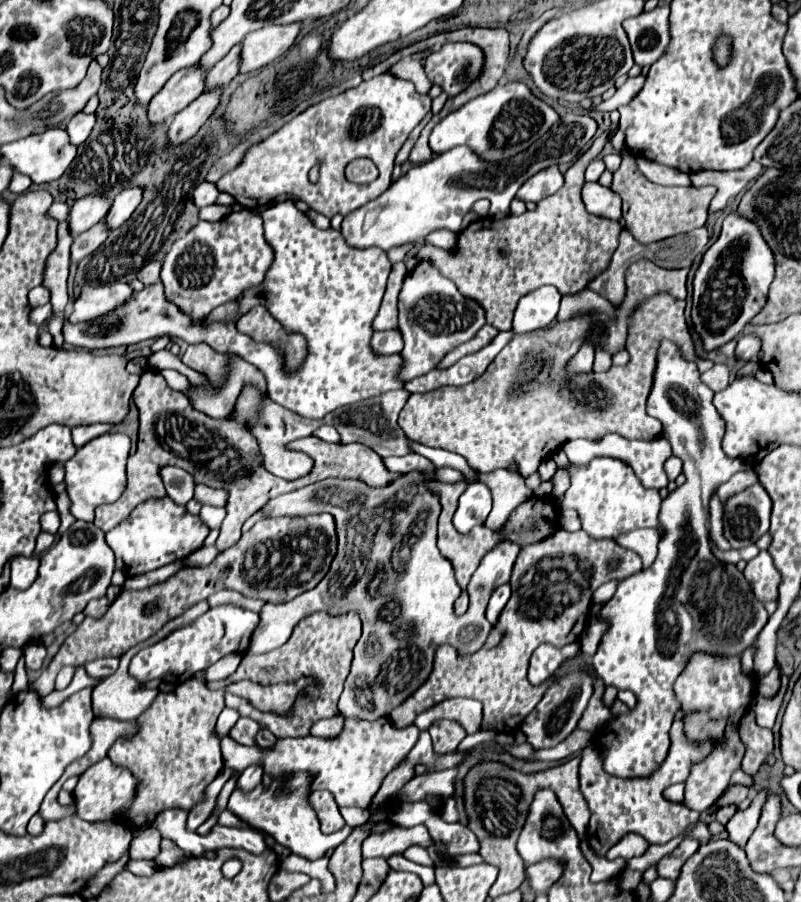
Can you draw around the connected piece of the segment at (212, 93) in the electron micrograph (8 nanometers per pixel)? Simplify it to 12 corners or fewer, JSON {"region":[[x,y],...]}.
{"region":[[221,88],[205,90],[167,130],[169,148],[191,140],[217,108]]}

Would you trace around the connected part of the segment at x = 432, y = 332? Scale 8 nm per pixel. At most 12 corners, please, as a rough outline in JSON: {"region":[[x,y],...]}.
{"region":[[419,262],[399,294],[403,380],[437,368],[485,314]]}

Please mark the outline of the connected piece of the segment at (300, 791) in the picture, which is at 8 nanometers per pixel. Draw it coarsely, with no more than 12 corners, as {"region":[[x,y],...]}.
{"region":[[309,774],[249,794],[233,790],[227,808],[269,832],[293,854],[317,860],[354,828],[329,838],[307,802]]}

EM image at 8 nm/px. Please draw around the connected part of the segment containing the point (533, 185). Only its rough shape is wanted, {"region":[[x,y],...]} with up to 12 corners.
{"region":[[557,166],[531,176],[517,192],[523,202],[541,202],[563,186]]}

